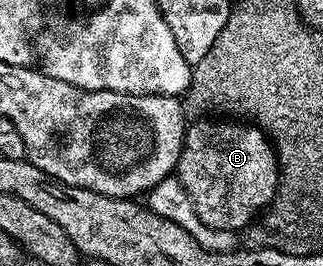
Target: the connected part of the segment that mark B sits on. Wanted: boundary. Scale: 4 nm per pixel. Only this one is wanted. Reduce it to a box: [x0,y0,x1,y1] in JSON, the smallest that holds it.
[175,117,280,232]

